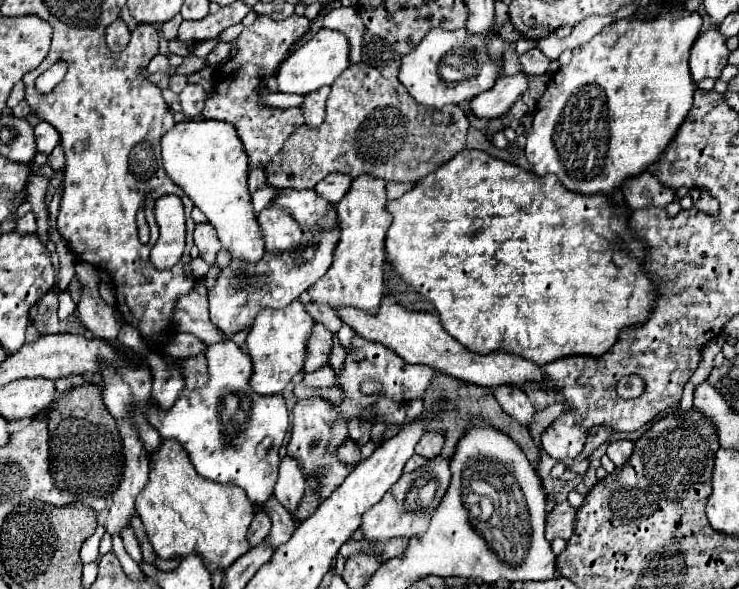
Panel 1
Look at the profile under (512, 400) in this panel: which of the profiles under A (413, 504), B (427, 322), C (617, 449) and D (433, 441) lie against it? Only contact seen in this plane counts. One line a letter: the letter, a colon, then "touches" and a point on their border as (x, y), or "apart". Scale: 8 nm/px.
A: apart
B: touches (509, 385)
C: apart
D: apart

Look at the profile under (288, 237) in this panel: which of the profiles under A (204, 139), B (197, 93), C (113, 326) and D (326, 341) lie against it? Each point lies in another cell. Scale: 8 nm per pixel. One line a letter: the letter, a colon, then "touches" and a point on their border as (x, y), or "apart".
A: touches (260, 233)
B: apart
C: apart
D: apart

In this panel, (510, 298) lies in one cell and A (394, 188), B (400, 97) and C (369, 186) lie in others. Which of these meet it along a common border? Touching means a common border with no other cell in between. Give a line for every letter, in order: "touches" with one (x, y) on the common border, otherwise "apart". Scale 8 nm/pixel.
A: touches (402, 194)
B: touches (441, 165)
C: touches (386, 230)

